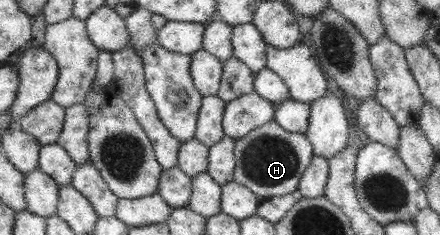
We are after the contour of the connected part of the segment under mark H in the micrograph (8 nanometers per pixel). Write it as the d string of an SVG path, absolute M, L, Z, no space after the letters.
M272 120L251 131L246 137L236 140L235 154L235 181L252 189L262 199L267 199L299 190L304 172L315 158L315 148L306 134L286 131Z

